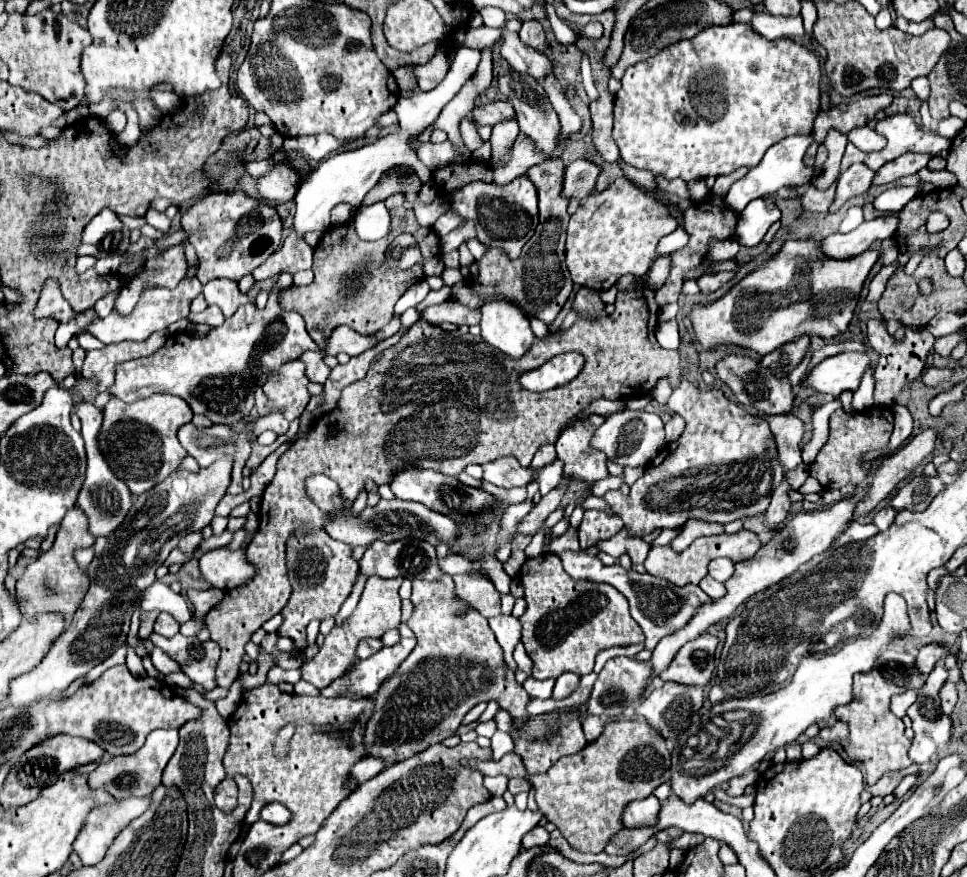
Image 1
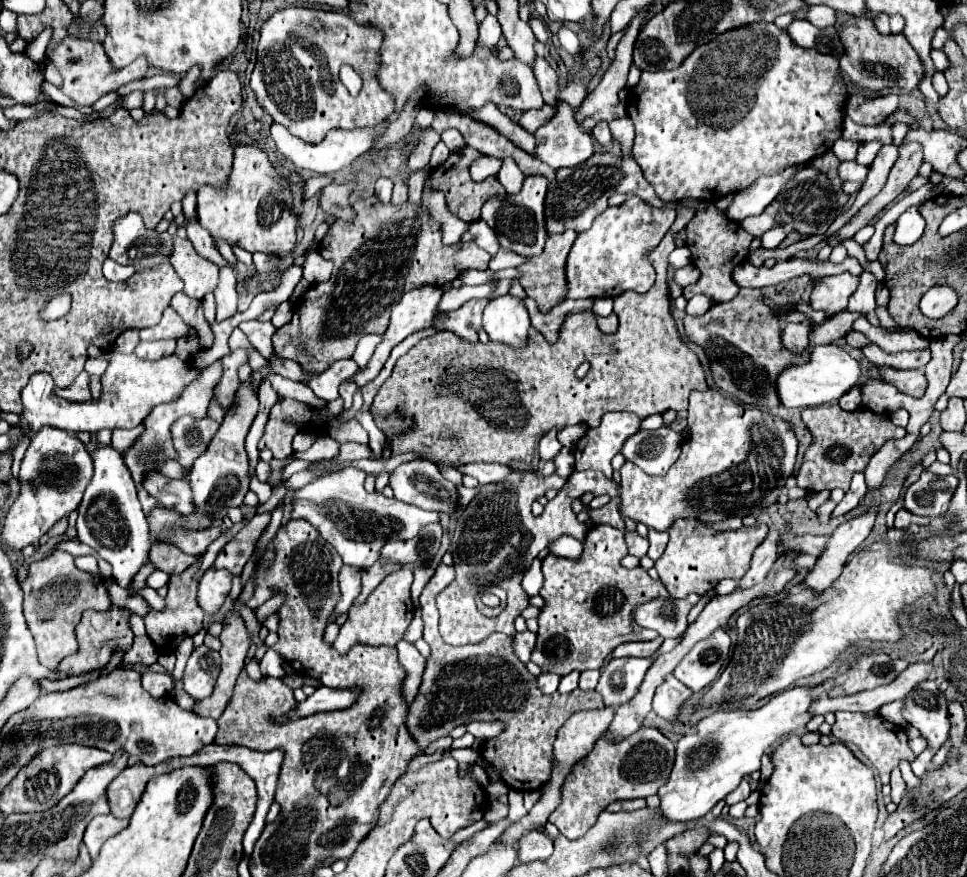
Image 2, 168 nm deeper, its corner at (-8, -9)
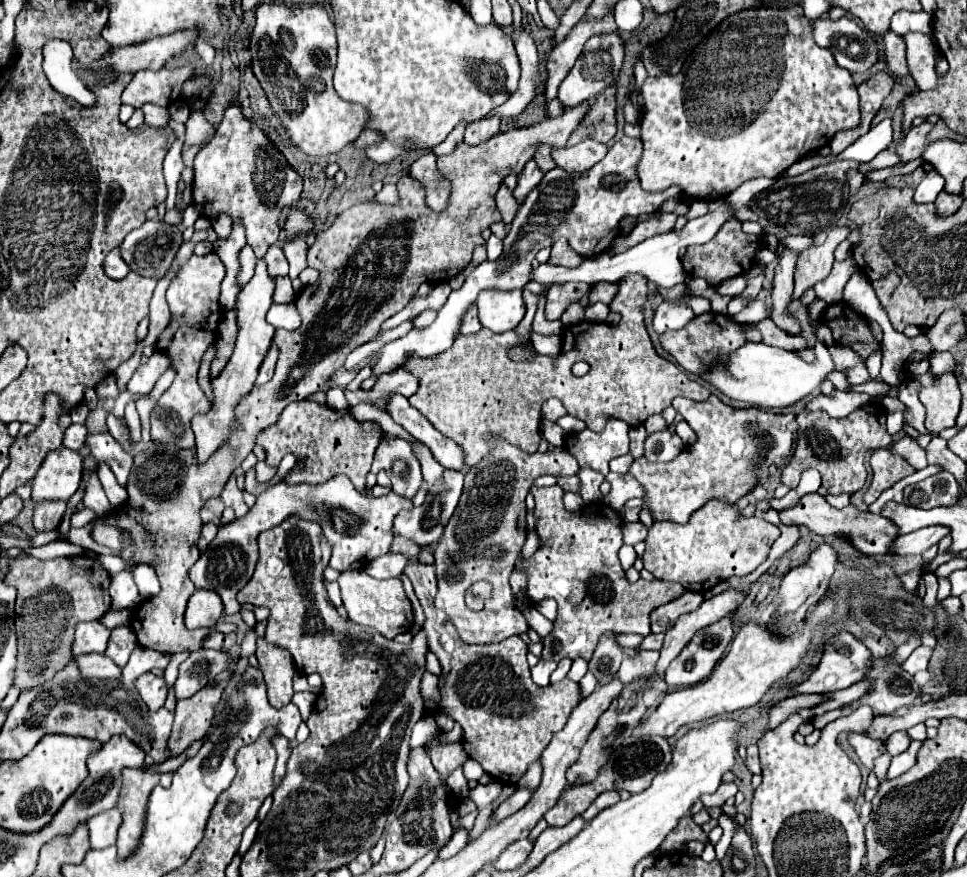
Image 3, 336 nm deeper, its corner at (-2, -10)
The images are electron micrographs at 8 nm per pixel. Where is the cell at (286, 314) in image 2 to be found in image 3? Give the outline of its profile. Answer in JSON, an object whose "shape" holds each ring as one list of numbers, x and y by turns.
{"shape":[[272,304,268,310,268,322,274,328,286,328,294,330,298,328,298,312,294,312,294,304]]}

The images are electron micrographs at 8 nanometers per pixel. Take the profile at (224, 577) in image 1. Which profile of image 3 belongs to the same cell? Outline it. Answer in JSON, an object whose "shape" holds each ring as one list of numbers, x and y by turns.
{"shape":[[196,588,188,600,186,628,190,628,190,630,200,628,200,626,214,628,214,624,220,620,222,610,224,610,224,606,222,606,222,600,216,592]]}

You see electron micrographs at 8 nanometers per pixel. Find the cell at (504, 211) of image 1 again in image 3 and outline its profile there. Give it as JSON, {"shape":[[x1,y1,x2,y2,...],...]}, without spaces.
{"shape":[[530,160,528,164,526,164,526,168,518,174,518,184,516,184,516,194,518,194,518,204,522,206,524,204,524,200,526,200,526,196,540,184,540,180,542,180,542,172,538,170,538,166]]}

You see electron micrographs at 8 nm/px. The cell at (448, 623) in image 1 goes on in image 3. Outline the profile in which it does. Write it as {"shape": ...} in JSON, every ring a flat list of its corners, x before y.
{"shape":[[394,540,390,552,404,552,412,558,412,562,408,564,408,568,404,570,404,574,412,580,414,592,422,604,424,610,424,626,422,630,426,632,428,638,428,648,436,654,436,658,440,660,442,666,442,674,438,678,438,690,440,690,440,702,430,698,428,702,424,702,424,718,426,716,448,716,452,720,456,720,462,728,464,728,464,736,462,744,468,757,481,763,484,772,488,776,492,776,496,782,504,784,504,786,516,786,518,780,526,774,528,766,532,762,536,762,542,754,542,750,546,748,546,744,550,742,550,736,554,732,558,732,558,728,562,728,562,724,566,722,566,716,572,712,572,708,582,700,582,690,576,682,572,680,562,680,558,684,550,684,546,688,536,686,530,678,530,668,526,662,526,642,520,636,510,636,498,644,464,644,454,626,448,622,448,616,442,610,436,610,432,600,436,596,436,570,434,566,424,566,418,562,418,544,410,544,410,540]]}

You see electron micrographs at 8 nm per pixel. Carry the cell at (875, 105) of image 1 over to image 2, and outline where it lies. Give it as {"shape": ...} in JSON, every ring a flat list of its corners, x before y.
{"shape":[[850,95,846,103,846,117,860,125,880,125,890,113,898,107,898,95,884,95,884,97,864,97,864,95]]}

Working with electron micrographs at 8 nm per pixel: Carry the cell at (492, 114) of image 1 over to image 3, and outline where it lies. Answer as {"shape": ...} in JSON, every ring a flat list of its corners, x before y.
{"shape":[[602,34,602,36,590,38,584,44,584,50,578,56,576,64,572,66,572,70,568,72,568,76,564,78,564,82,558,88,558,100,562,102,562,108,574,108,588,98,598,96,618,76,622,60,624,60,624,40,620,36]]}

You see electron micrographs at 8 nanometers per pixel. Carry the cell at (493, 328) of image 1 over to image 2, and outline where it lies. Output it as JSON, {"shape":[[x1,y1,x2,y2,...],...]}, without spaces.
{"shape":[[512,295,492,299,484,309,484,331,492,341,522,347,528,339,530,319,524,301]]}

